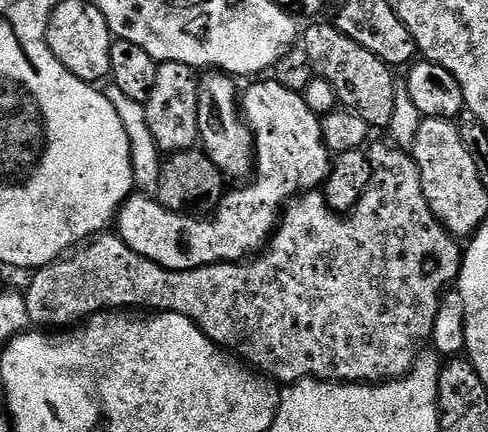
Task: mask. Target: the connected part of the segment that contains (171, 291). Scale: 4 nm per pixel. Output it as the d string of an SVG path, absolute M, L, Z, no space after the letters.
M390 141L375 142L369 149L369 157L371 160L371 183L369 188L365 188L365 192L361 196L361 200L350 214L338 214L336 210L331 210L327 206L327 201L324 200L322 193L308 192L300 194L282 211L278 227L271 236L271 241L267 243L265 249L254 255L250 260L242 262L218 262L216 266L206 266L205 268L197 268L196 270L186 270L185 272L173 272L161 268L161 264L153 264L153 260L145 260L145 256L137 256L137 252L133 252L133 248L129 248L111 232L104 232L98 236L92 237L90 240L84 241L78 248L72 249L70 252L58 258L56 262L50 262L48 266L40 266L38 270L30 275L31 283L25 289L25 297L27 299L27 317L36 327L39 328L71 328L76 324L82 323L84 320L91 317L92 314L100 314L102 310L121 310L124 308L142 308L147 312L166 312L168 314L180 314L189 320L193 320L193 324L197 324L197 328L201 328L201 332L216 346L223 347L224 350L230 352L234 357L242 360L248 367L254 368L260 375L266 376L279 384L290 384L293 382L300 382L302 378L320 378L322 382L362 382L364 384L378 384L380 382L390 382L396 378L404 378L415 364L415 359L419 357L421 351L430 343L431 333L433 332L433 320L437 320L437 308L441 304L444 293L448 288L456 285L459 277L459 270L463 267L463 250L460 243L457 241L455 235L450 234L446 228L437 220L437 216L433 216L433 212L429 208L429 204L425 200L425 192L421 188L421 172L417 168L415 159L411 157L406 149L392 144Z

